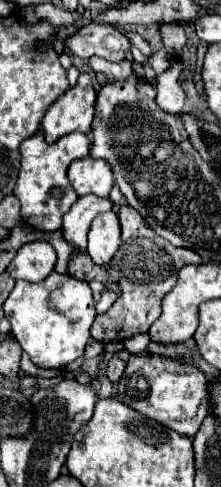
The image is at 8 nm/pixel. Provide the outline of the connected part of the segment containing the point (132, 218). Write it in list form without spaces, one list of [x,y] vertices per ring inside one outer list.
[[[121,206],[119,210],[119,218],[121,218],[121,228],[123,228],[123,240],[121,240],[121,246],[117,250],[117,254],[113,256],[113,262],[109,266],[97,266],[93,262],[79,262],[79,250],[75,250],[69,258],[69,268],[67,268],[67,274],[77,278],[77,280],[85,280],[85,282],[91,282],[91,280],[99,280],[103,284],[113,284],[111,288],[117,288],[119,290],[119,296],[117,300],[113,302],[113,306],[105,312],[105,314],[97,314],[95,316],[95,322],[91,326],[91,336],[97,340],[97,342],[123,342],[135,334],[143,334],[149,330],[149,326],[155,322],[155,318],[159,318],[161,314],[161,298],[175,286],[177,282],[177,272],[185,266],[185,264],[201,264],[201,256],[195,254],[193,250],[185,250],[185,248],[175,248],[171,246],[169,242],[165,242],[165,238],[159,238],[153,234],[149,234],[149,228],[145,226],[143,228],[143,218],[141,214],[137,214],[137,210],[133,210],[131,206]]]

